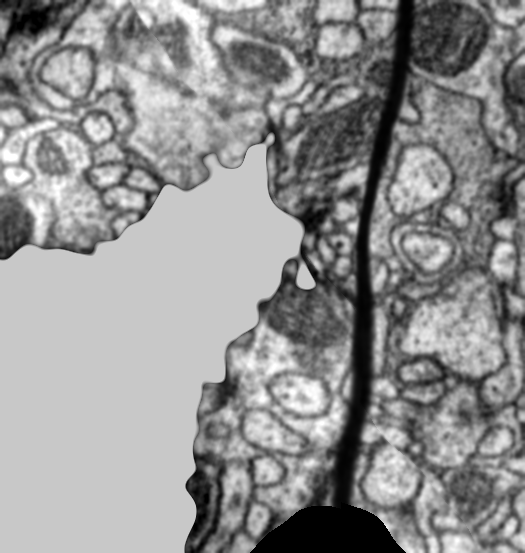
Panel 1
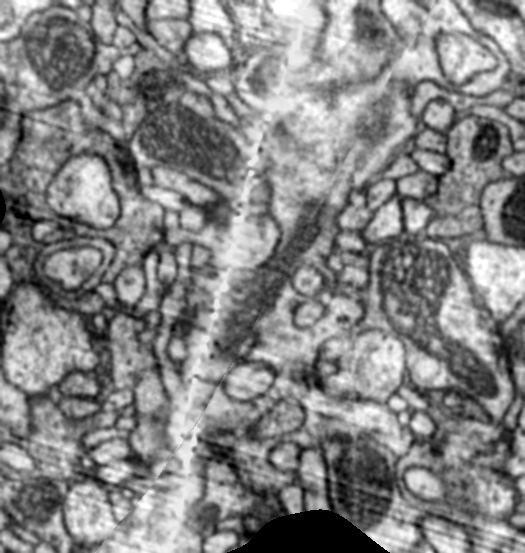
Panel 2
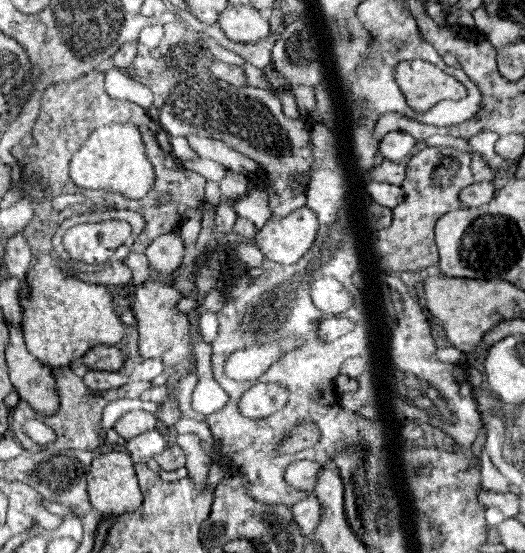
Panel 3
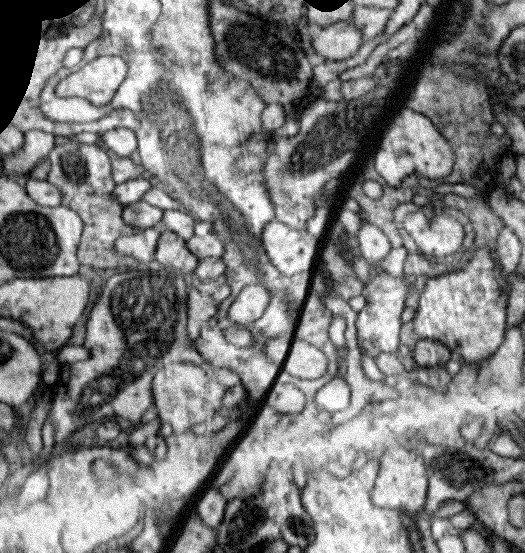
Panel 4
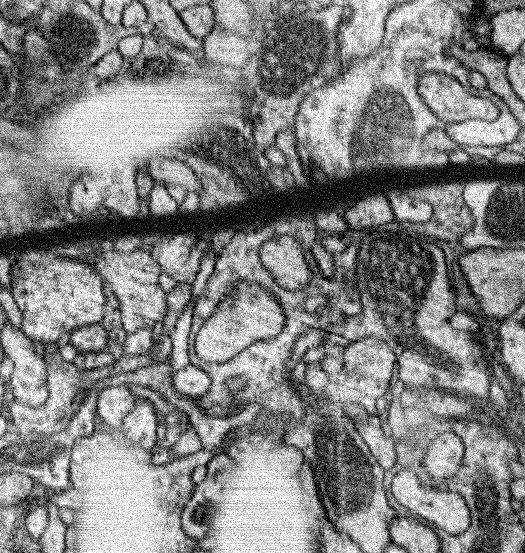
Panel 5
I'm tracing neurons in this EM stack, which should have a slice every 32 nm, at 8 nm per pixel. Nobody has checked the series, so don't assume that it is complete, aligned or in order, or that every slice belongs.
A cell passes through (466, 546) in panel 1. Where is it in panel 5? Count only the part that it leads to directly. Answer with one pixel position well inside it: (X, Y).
(53, 543)

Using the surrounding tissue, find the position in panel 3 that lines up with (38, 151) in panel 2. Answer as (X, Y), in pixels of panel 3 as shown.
(61, 123)

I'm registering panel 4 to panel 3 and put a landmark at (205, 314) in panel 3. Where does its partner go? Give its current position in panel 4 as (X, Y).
(343, 312)

